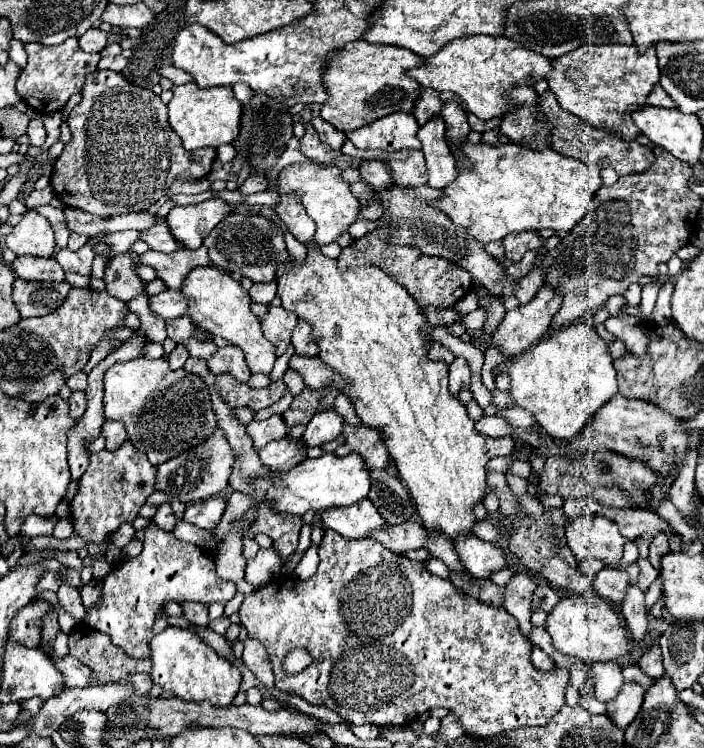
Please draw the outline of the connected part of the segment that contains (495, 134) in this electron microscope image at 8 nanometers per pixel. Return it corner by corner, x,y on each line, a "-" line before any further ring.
492,129
482,135
482,143
486,143
486,145
500,145
500,143
508,143
508,141
510,141
508,137
500,137
500,129

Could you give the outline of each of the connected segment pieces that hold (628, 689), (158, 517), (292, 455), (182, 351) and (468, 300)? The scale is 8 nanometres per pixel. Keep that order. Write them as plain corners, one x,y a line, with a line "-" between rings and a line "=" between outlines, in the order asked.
624,683
616,699
606,703
608,717
612,719
612,723
618,725
620,729
626,729
632,723
632,719
638,715
644,703
644,693
646,689
642,689
638,683
=
162,503
162,505
158,505
158,511
156,511
156,515
152,517
152,521
154,521
156,525
160,525
160,529
164,529
164,531
172,531
178,519
174,517
170,503
=
276,439
270,441
266,447
262,447
258,451
260,459
264,465
268,465
272,471
280,471
284,473
286,469
292,469
294,465
298,465
302,461
302,457
306,455
306,449
302,451
296,443
292,443
290,439
=
178,345
178,347
170,353
170,357
168,357
170,369
177,370
182,368
184,361
186,361
188,357
189,353
186,350
186,347
184,347
184,345
=
471,291
454,305
454,309
462,315
466,315
478,308
478,297

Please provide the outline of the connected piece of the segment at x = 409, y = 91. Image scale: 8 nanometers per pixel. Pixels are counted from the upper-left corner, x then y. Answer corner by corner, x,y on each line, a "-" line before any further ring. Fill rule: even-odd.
364,39
348,43
344,49
328,57
324,85
330,99
322,105
322,119
334,125
338,131
354,131
398,111
412,113
416,101
420,99
422,87
416,79
408,77
408,69
422,65
422,57
402,47
368,43

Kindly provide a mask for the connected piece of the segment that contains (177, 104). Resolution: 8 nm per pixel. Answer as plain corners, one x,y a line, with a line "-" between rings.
194,81
172,89
174,97
168,103
168,123
180,135
186,151
212,147
218,149
224,143
232,143
240,131
242,105
236,101
232,87
208,87
198,89

